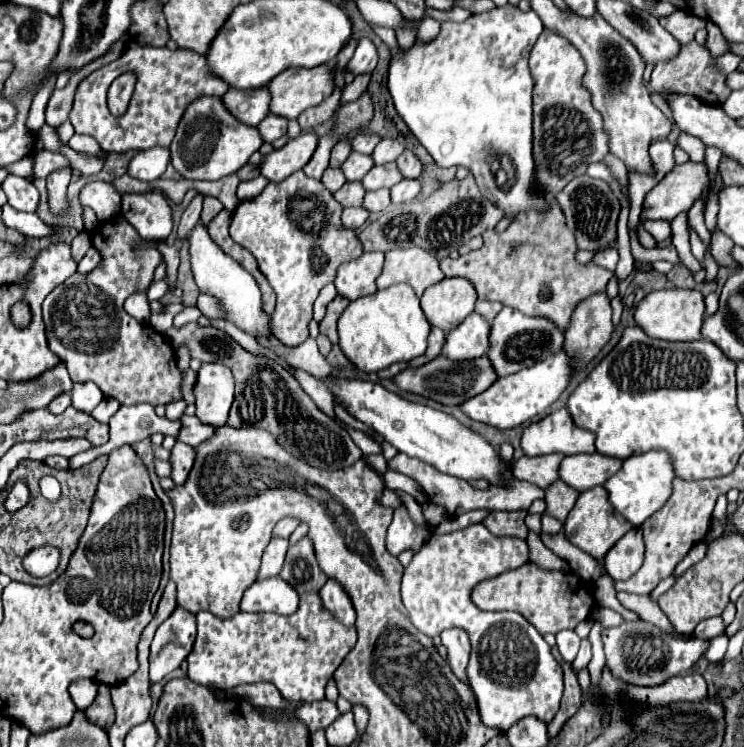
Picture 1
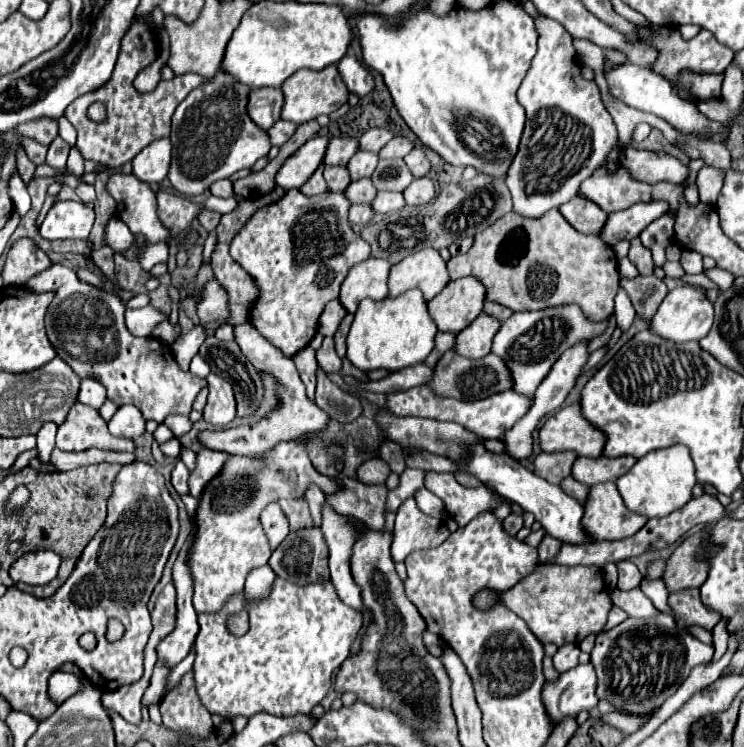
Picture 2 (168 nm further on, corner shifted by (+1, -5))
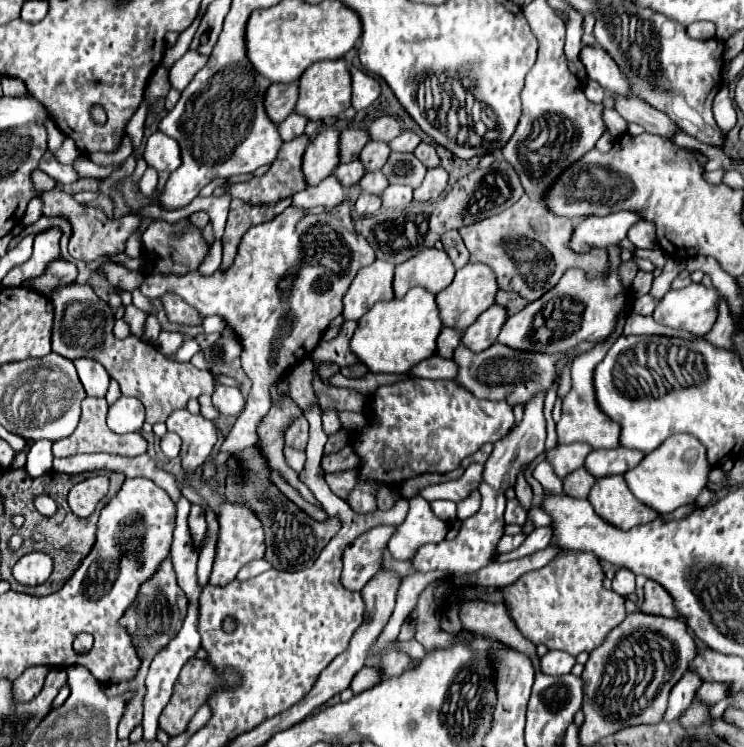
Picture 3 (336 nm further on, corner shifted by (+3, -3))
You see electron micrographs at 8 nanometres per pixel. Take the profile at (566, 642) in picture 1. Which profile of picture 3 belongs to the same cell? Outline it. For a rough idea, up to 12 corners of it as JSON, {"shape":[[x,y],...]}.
{"shape":[[548,651],[540,659],[540,669],[548,675],[572,671],[576,657]]}

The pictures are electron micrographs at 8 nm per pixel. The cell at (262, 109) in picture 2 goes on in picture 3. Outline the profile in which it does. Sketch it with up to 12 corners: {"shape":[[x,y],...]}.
{"shape":[[272,83],[264,97],[276,125],[294,111],[296,83]]}

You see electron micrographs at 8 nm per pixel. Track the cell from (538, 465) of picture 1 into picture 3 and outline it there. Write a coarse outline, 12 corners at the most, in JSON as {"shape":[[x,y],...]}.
{"shape":[[582,443],[556,445],[546,461],[564,479],[584,465],[592,449]]}

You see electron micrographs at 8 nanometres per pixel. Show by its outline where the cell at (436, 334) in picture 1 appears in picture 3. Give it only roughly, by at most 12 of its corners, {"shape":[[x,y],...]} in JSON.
{"shape":[[444,327],[438,335],[438,355],[450,359],[462,333]]}

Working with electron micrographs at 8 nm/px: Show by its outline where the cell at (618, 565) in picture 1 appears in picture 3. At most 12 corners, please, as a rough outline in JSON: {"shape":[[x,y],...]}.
{"shape":[[620,569],[612,589],[622,597],[634,591],[634,573]]}

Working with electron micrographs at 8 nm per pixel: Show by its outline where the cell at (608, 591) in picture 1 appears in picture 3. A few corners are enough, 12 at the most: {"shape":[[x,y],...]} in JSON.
{"shape":[[584,467],[564,477],[566,495],[588,495],[596,479]]}

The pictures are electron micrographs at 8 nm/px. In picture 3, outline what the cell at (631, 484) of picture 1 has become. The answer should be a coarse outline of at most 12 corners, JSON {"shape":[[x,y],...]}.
{"shape":[[672,435],[624,473],[650,509],[694,503],[710,465],[692,435]]}

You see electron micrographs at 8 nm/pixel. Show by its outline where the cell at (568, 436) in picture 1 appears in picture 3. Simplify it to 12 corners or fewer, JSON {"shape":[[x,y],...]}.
{"shape":[[616,329],[572,363],[572,389],[556,423],[558,443],[618,447],[618,425],[594,401],[592,375],[622,335]]}

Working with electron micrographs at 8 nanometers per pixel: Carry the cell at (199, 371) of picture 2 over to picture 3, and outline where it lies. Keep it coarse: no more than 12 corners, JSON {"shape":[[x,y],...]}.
{"shape":[[194,339],[184,341],[184,345],[170,359],[184,363],[190,361],[198,351]]}

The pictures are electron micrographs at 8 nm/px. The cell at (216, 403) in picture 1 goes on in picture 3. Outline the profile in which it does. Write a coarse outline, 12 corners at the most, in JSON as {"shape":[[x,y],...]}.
{"shape":[[218,385],[212,405],[220,415],[238,415],[244,397],[236,387]]}

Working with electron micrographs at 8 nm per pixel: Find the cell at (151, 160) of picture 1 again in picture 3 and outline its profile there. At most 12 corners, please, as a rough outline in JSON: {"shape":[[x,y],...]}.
{"shape":[[154,131],[142,153],[148,167],[172,173],[180,165],[178,143]]}

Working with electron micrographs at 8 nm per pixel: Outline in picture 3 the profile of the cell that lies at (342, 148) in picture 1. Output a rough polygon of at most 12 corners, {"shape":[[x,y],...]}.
{"shape":[[366,129],[340,133],[340,161],[354,161],[366,145]]}

